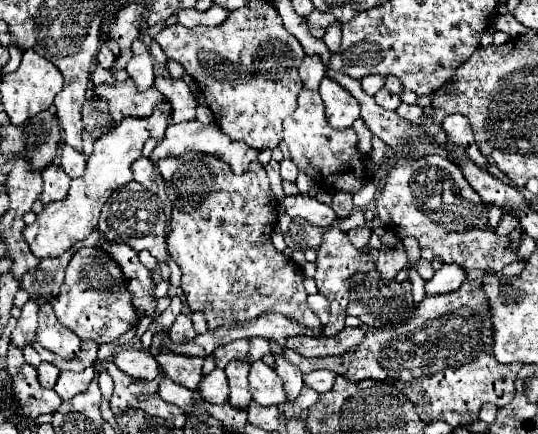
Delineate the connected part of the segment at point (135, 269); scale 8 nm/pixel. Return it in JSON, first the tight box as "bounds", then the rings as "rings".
{"bounds":[101,240,157,316],"rings":[[[107,240],[101,242],[101,250],[105,250],[113,260],[117,260],[121,274],[125,274],[125,286],[129,288],[133,306],[137,310],[145,312],[145,316],[153,316],[155,304],[157,304],[157,300],[153,298],[155,282],[153,282],[151,270],[147,270],[139,262],[137,252],[133,252],[125,244],[113,244],[113,242],[107,242]]]}

